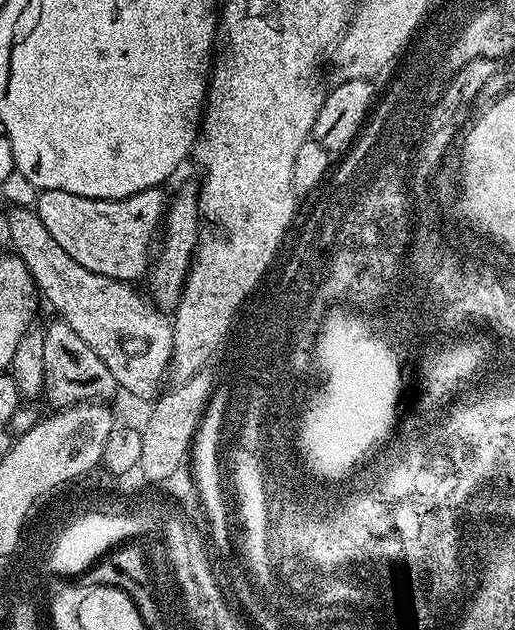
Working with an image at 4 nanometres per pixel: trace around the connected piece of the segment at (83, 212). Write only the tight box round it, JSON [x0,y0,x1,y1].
[33,188,165,283]

